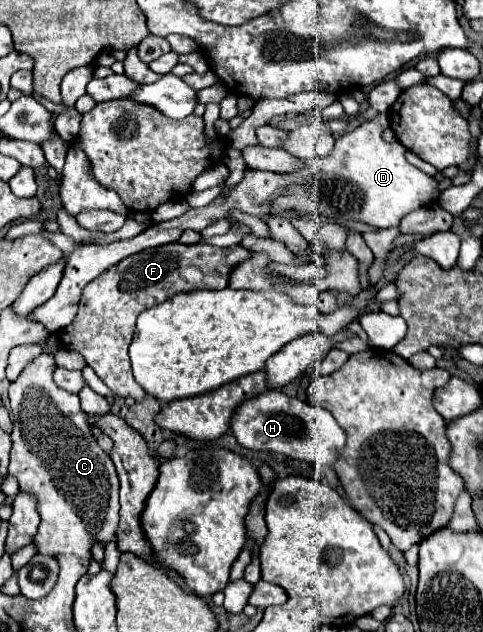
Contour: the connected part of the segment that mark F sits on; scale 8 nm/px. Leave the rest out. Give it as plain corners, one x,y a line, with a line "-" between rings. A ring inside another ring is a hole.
178,241
134,253
128,259
122,259
112,269
108,269
106,275
94,279
90,285
84,287
76,319
66,329
60,331
62,345
70,351
78,351
86,359
86,363
96,371
96,375
110,387
114,395
142,401
146,391
134,381
130,357
128,357
128,345
132,343
132,333
138,315
176,293
192,291
194,287
198,287
188,283
178,273
182,265
196,265
202,269
204,281
200,287
226,289
230,281
230,273
248,257
250,251
244,249
242,245
216,247
208,243
184,245

